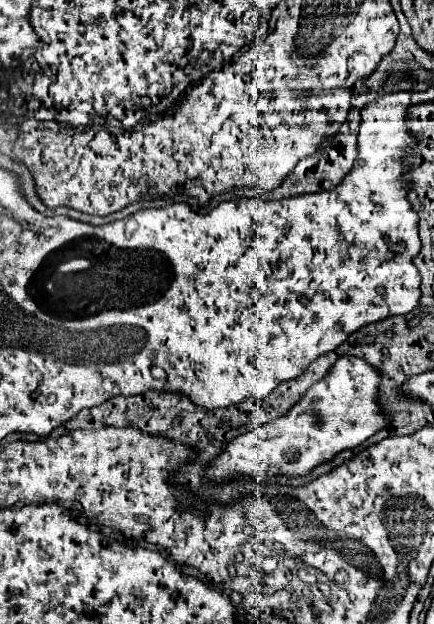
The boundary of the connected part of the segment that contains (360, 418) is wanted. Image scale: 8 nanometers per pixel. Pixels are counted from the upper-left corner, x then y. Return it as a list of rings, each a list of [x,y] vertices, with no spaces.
[[[341,356],[329,374],[311,386],[289,414],[233,440],[225,448],[225,454],[211,462],[205,478],[225,480],[235,472],[253,474],[257,480],[269,480],[275,474],[305,476],[313,466],[329,462],[341,450],[359,446],[387,424],[375,400],[379,382],[377,372],[365,360]]]

